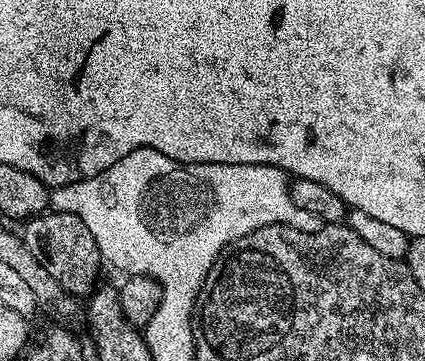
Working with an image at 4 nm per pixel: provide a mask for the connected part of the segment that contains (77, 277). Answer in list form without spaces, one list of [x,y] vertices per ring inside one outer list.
[[[47,211],[38,217],[31,217],[23,229],[26,230],[21,230],[20,236],[26,242],[28,251],[32,251],[40,267],[44,267],[44,271],[60,283],[64,292],[82,299],[95,288],[99,280],[98,265],[103,264],[102,256],[96,247],[96,239],[92,239],[88,227],[84,227],[76,215]]]

